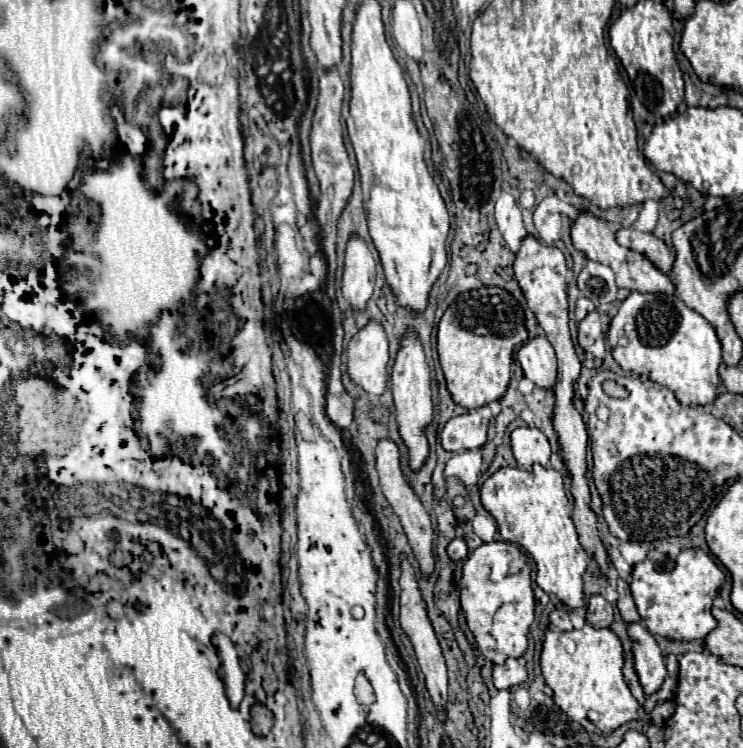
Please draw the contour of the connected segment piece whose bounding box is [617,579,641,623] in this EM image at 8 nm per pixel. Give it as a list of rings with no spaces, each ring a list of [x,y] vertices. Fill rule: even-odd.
[[[617,579],[617,593],[619,593],[619,601],[617,601],[617,607],[619,607],[619,613],[623,617],[625,623],[633,623],[633,621],[639,621],[639,613],[637,613],[637,607],[635,607],[635,601],[631,597],[631,591],[629,591],[629,585],[627,581],[623,579]]]

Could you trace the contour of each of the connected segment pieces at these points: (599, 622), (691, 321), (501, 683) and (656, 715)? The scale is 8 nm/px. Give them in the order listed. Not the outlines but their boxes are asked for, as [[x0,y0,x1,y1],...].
[[587,595,613,627],[607,291,721,405],[493,659,527,689],[647,701,675,725]]

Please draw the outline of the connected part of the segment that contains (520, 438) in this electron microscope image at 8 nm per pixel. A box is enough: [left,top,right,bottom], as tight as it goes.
[511,427,549,471]

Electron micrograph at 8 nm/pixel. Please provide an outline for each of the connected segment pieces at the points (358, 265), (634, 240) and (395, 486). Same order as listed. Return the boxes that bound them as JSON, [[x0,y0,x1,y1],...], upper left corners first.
[[341,233,377,309],[617,229,675,275],[377,439,433,573]]

